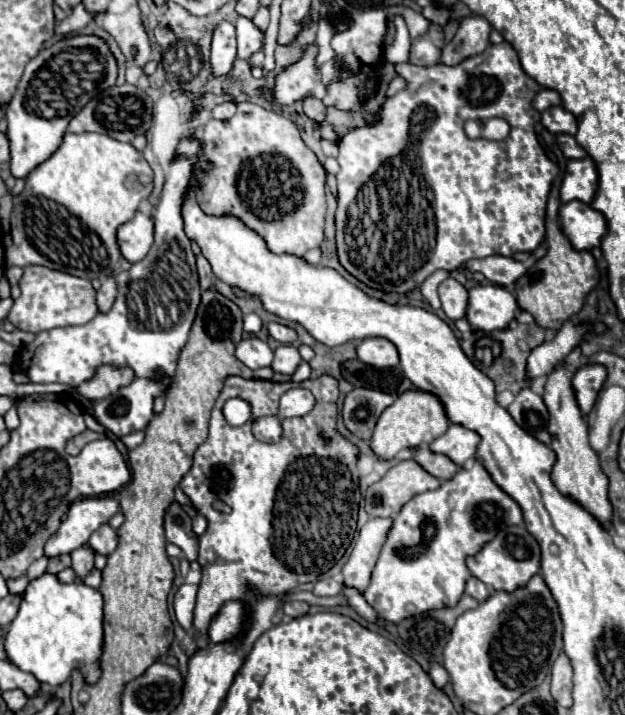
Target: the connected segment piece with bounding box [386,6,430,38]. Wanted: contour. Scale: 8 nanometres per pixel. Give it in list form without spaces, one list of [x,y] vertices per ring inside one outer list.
[[[388,6],[386,12],[388,12],[388,18],[402,16],[406,20],[406,24],[408,24],[408,30],[410,30],[410,36],[412,38],[418,38],[420,34],[424,34],[428,30],[428,26],[430,26],[430,22],[422,14],[414,12],[408,6]]]

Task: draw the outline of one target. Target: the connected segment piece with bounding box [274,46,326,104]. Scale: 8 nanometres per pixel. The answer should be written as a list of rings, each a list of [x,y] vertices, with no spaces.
[[[308,46],[306,54],[300,62],[288,66],[282,74],[278,74],[274,98],[280,104],[292,104],[306,96],[324,98],[326,88],[320,80],[320,70],[314,66],[316,52],[318,52],[316,46]]]

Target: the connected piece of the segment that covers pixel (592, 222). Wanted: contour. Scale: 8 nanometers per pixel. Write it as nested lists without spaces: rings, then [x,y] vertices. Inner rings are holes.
[[[580,200],[560,206],[560,224],[576,250],[592,250],[600,246],[606,234],[604,216],[592,206],[580,204]]]

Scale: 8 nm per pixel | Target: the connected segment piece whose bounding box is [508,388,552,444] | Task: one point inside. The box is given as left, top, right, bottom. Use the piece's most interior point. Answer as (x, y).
(529, 411)

